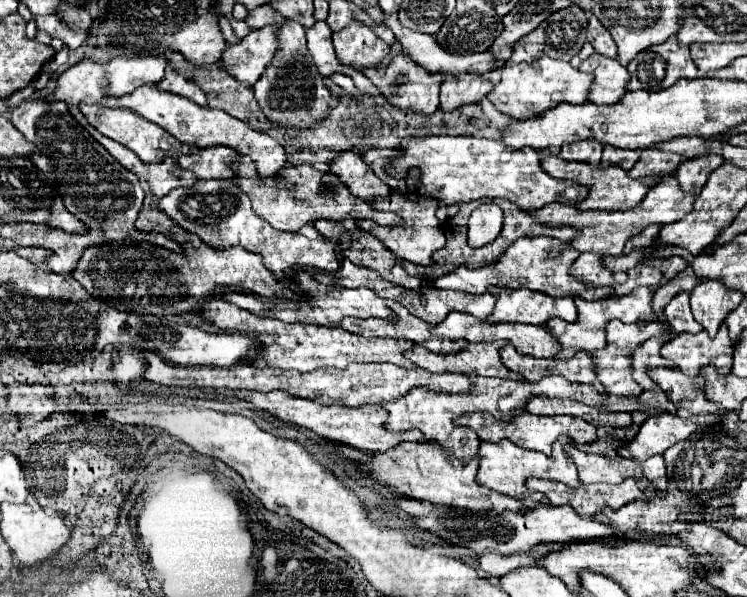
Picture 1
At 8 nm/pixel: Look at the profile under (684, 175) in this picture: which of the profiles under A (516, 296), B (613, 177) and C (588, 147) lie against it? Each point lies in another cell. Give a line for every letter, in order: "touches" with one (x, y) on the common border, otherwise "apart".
A: apart
B: apart
C: apart

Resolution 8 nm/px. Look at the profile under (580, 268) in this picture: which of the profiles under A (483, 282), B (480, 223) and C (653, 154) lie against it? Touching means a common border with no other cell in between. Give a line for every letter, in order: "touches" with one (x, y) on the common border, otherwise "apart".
A: touches (582, 281)
B: apart
C: apart

